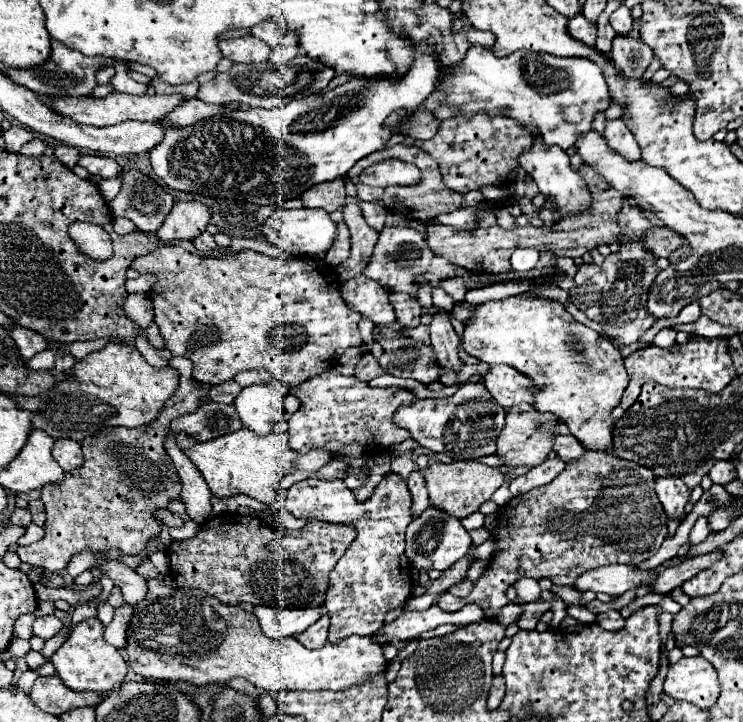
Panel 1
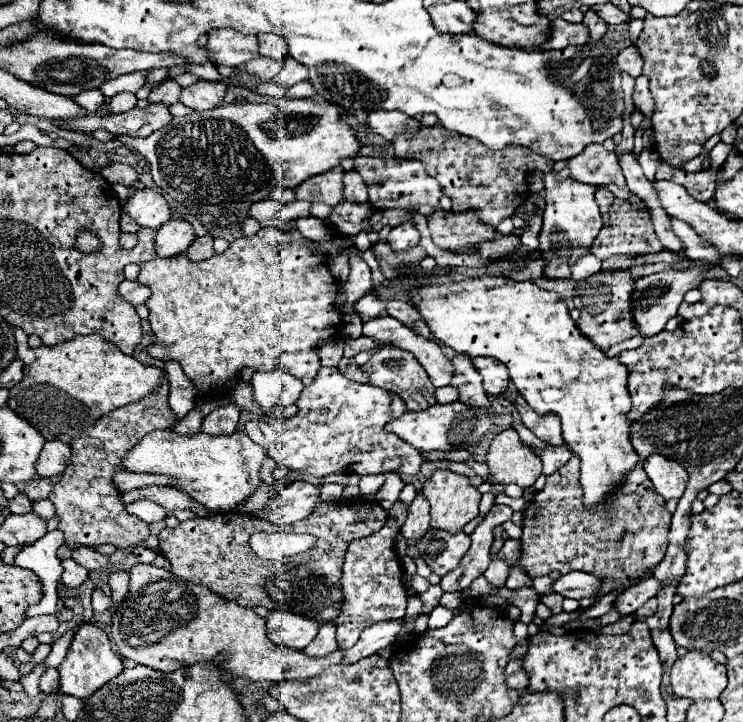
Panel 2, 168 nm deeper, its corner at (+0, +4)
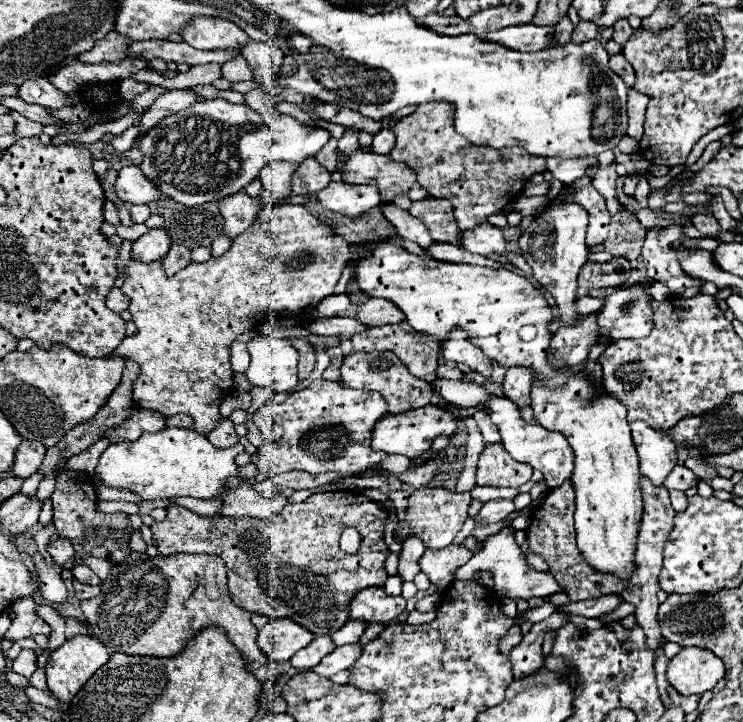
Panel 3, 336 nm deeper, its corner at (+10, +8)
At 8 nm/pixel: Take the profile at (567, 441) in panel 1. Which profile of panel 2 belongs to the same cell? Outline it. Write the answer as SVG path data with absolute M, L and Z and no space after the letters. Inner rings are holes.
M520 394L516 398L516 410L518 410L524 426L528 430L532 430L540 440L544 440L546 444L554 444L554 446L564 444L558 416L554 416L554 414L546 414L546 416L536 414Z

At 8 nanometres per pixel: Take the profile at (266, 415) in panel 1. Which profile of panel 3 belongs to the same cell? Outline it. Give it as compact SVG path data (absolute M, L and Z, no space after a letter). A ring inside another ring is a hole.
M260 334L258 338L248 342L248 350L252 362L246 370L246 376L252 386L272 388L274 392L284 394L296 388L298 352L290 346L288 340Z

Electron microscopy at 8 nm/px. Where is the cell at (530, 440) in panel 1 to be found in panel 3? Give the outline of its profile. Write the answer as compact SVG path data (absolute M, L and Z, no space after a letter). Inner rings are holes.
M486 444L480 452L476 484L478 486L510 486L518 488L532 478L530 464L514 460L502 444Z

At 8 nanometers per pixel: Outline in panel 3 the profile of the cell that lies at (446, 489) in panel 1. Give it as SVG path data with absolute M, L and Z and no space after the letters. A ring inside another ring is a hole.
M418 488L410 494L408 498L408 510L406 510L406 518L400 522L398 526L398 542L408 536L408 534L416 534L424 540L426 548L432 550L440 550L446 548L454 536L462 530L462 524L468 516L468 506L472 502L472 496L468 492L452 492L448 488Z

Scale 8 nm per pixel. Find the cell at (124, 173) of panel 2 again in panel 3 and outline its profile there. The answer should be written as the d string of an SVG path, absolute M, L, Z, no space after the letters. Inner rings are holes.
M130 164L120 168L118 180L116 180L116 194L120 200L128 204L150 204L160 198L160 192L142 176L140 168Z

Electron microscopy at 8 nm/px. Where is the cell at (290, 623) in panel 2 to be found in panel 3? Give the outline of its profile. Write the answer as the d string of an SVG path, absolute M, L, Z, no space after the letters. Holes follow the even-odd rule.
M288 618L270 620L258 632L258 646L272 662L290 660L294 652L308 646L310 640L314 640L314 634L306 632L306 628Z

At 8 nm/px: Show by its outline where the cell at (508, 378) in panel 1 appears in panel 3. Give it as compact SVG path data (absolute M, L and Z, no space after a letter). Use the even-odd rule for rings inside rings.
M454 330L450 334L450 340L442 342L444 346L444 360L454 362L454 364L464 364L468 366L472 372L478 372L482 376L490 376L492 374L492 362L484 356L484 352L470 344L470 340L466 340L466 336L462 336L462 332Z

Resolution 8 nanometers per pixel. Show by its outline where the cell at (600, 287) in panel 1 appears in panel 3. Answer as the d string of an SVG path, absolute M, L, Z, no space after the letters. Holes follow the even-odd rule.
M598 314L582 316L582 320L574 324L562 324L554 334L554 352L558 352L558 360L562 364L580 366L590 348L598 342Z

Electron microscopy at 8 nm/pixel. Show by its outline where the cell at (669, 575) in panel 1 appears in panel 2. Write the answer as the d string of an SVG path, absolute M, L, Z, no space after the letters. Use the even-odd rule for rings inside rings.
M646 578L630 588L626 588L616 600L614 600L614 608L620 612L620 616L628 616L634 614L648 598L656 596L656 592L660 590L660 582L656 578Z

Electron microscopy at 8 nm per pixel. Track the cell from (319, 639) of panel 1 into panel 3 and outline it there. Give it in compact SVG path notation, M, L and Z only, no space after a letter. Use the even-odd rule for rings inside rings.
M316 636L306 648L302 648L300 652L296 652L290 658L290 664L298 670L312 670L334 648L336 648L336 644L332 642L330 636Z

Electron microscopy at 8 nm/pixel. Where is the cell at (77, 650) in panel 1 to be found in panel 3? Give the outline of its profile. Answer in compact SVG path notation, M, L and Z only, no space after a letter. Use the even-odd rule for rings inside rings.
M74 636L66 640L60 648L56 648L46 664L46 678L48 678L48 688L50 692L60 700L60 702L70 702L76 692L94 676L96 670L100 670L106 662L110 660L110 654L106 646L102 646L96 638L90 636Z

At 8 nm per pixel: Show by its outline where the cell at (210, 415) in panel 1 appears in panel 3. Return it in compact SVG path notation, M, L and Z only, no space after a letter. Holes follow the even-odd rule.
M220 418L220 422L206 434L206 438L218 448L234 446L238 442L238 434L234 432L234 424L230 418Z

